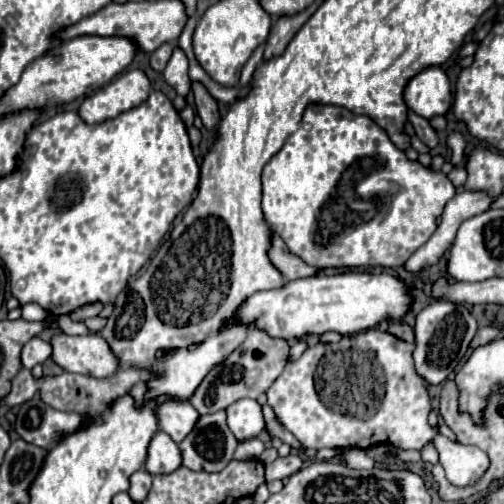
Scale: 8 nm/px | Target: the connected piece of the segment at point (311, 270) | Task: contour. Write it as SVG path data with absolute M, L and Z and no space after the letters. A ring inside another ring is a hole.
M273 231L271 233L271 247L269 247L269 261L281 271L285 279L301 279L317 275L319 271L307 263L303 263L299 257L291 255L283 243L283 239Z

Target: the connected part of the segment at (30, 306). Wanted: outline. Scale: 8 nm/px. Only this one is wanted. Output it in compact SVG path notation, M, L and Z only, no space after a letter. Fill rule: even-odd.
M28 303L21 307L21 318L26 321L41 321L48 315L37 303Z

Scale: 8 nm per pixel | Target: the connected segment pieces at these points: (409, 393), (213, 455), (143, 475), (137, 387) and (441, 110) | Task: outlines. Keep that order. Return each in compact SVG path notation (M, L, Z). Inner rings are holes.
M367 329L357 335L347 335L339 343L329 343L329 345L317 343L309 347L295 363L285 365L285 371L281 373L281 377L267 391L269 405L277 413L279 421L305 447L369 449L379 443L391 443L399 449L421 451L427 443L433 441L435 449L439 451L439 459L441 459L441 465L445 467L449 483L457 487L475 485L489 469L489 457L483 451L479 451L479 447L467 447L467 445L449 441L427 423L427 413L431 411L431 403L429 403L427 387L425 387L427 383L415 371L415 363L411 357L413 349L415 349L413 343L405 343L397 339L395 335L391 335L389 331L381 331L381 329Z
M225 409L201 415L193 431L179 443L183 465L193 471L221 471L231 459L237 439L227 427Z
M139 469L129 477L129 497L135 503L141 503L147 497L147 491L151 489L151 479L153 477L145 469Z
M145 381L135 383L135 385L127 391L127 393L133 397L133 401L135 401L135 409L141 409L141 407L145 407L145 405L147 405L147 401L145 401L147 391L149 391L149 387L147 387L147 383L145 383Z
M427 67L411 77L405 85L403 99L417 115L431 119L445 115L451 107L451 85L441 67Z

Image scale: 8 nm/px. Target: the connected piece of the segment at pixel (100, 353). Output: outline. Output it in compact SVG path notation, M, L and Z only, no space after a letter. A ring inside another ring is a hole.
M59 333L51 339L51 359L71 373L105 379L119 371L119 359L107 345L107 341L95 333L83 337L71 337Z

